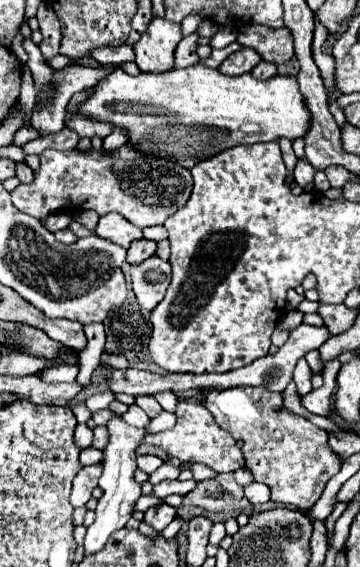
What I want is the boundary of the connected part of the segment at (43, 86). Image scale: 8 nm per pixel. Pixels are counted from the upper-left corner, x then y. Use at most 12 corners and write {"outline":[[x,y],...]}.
{"outline":[[31,39],[23,41],[37,93],[39,135],[59,133],[75,93],[119,65],[65,65],[57,71]]}

